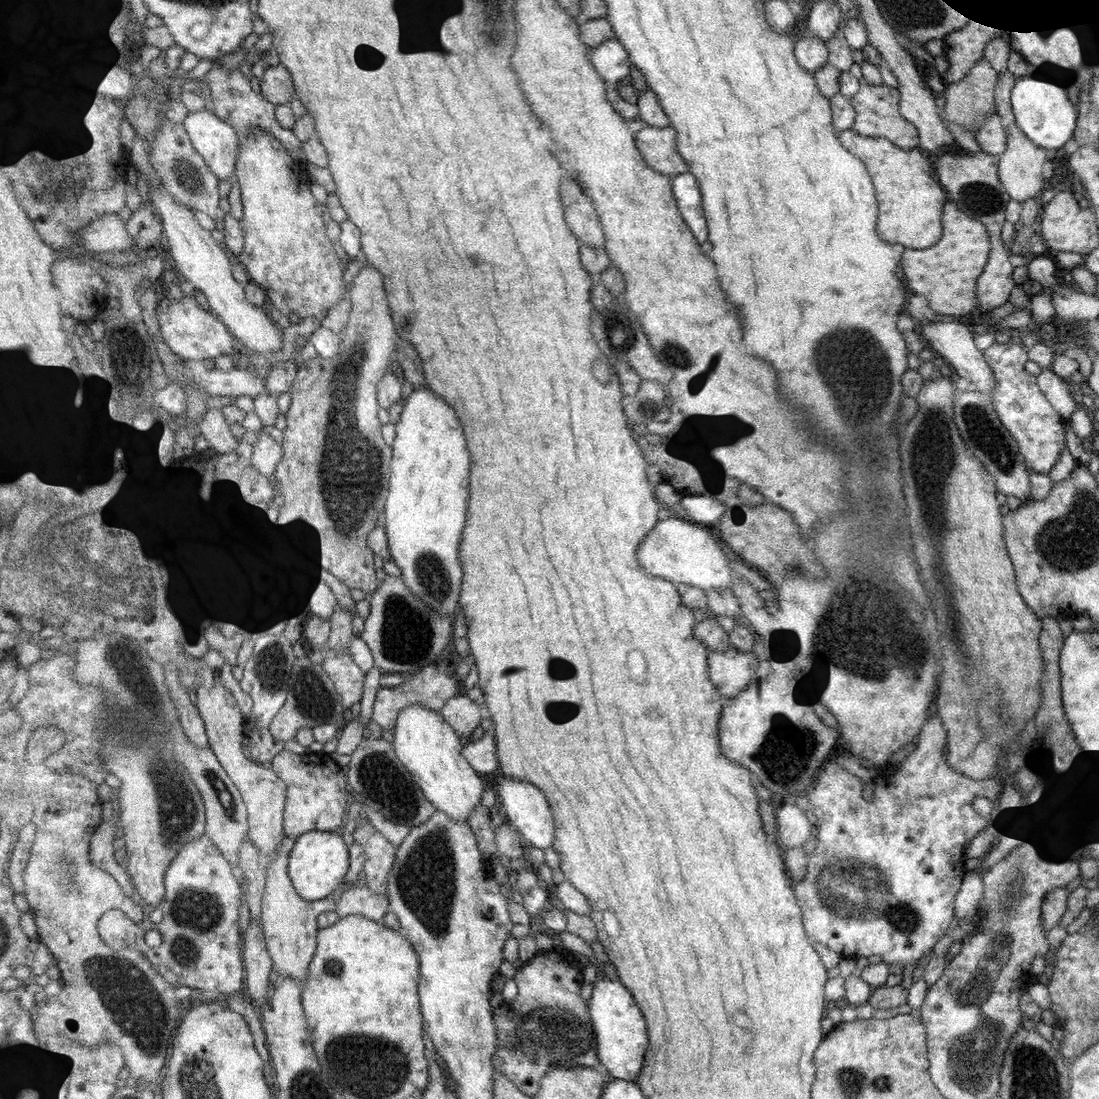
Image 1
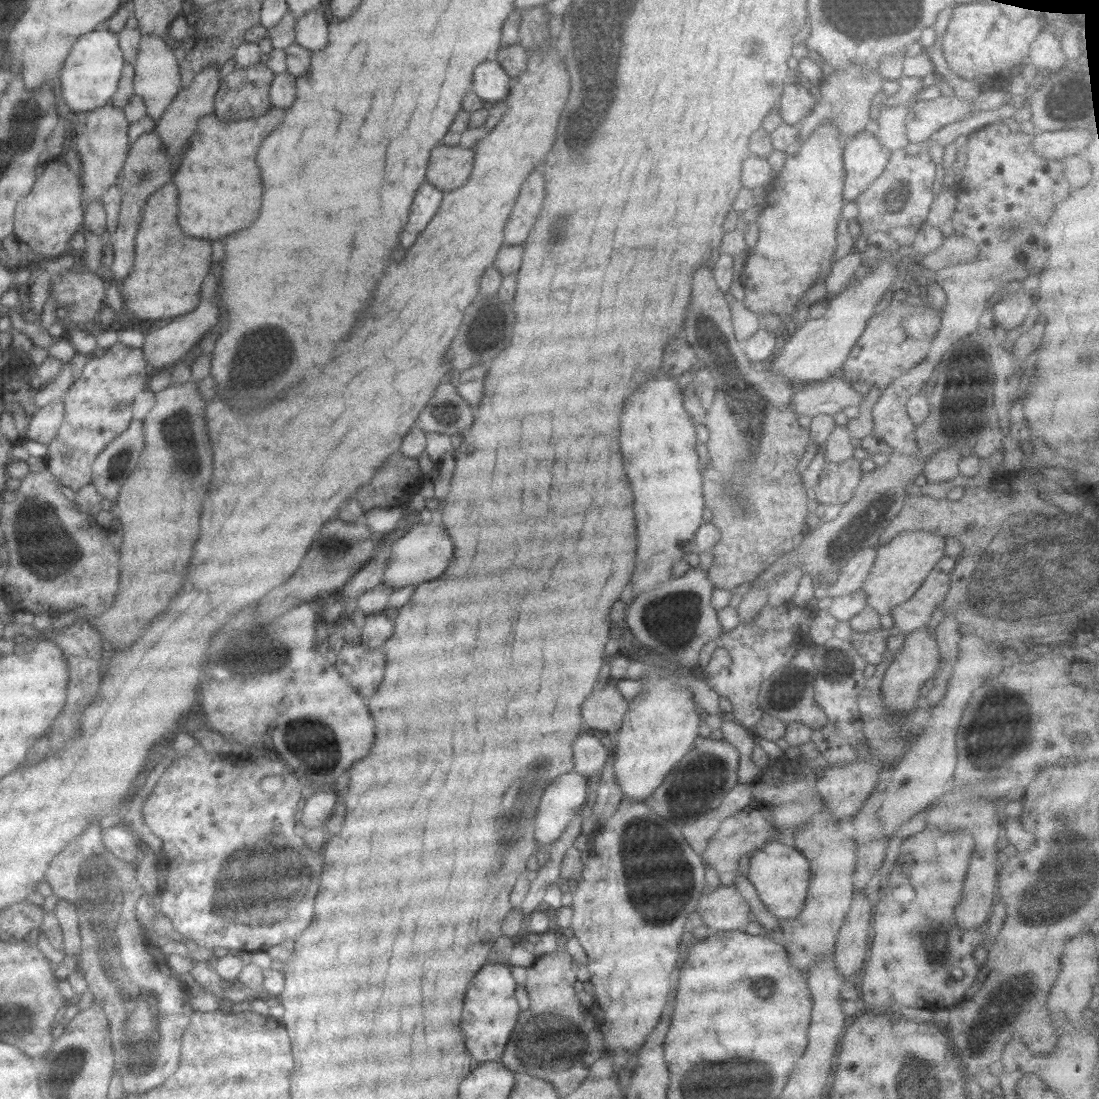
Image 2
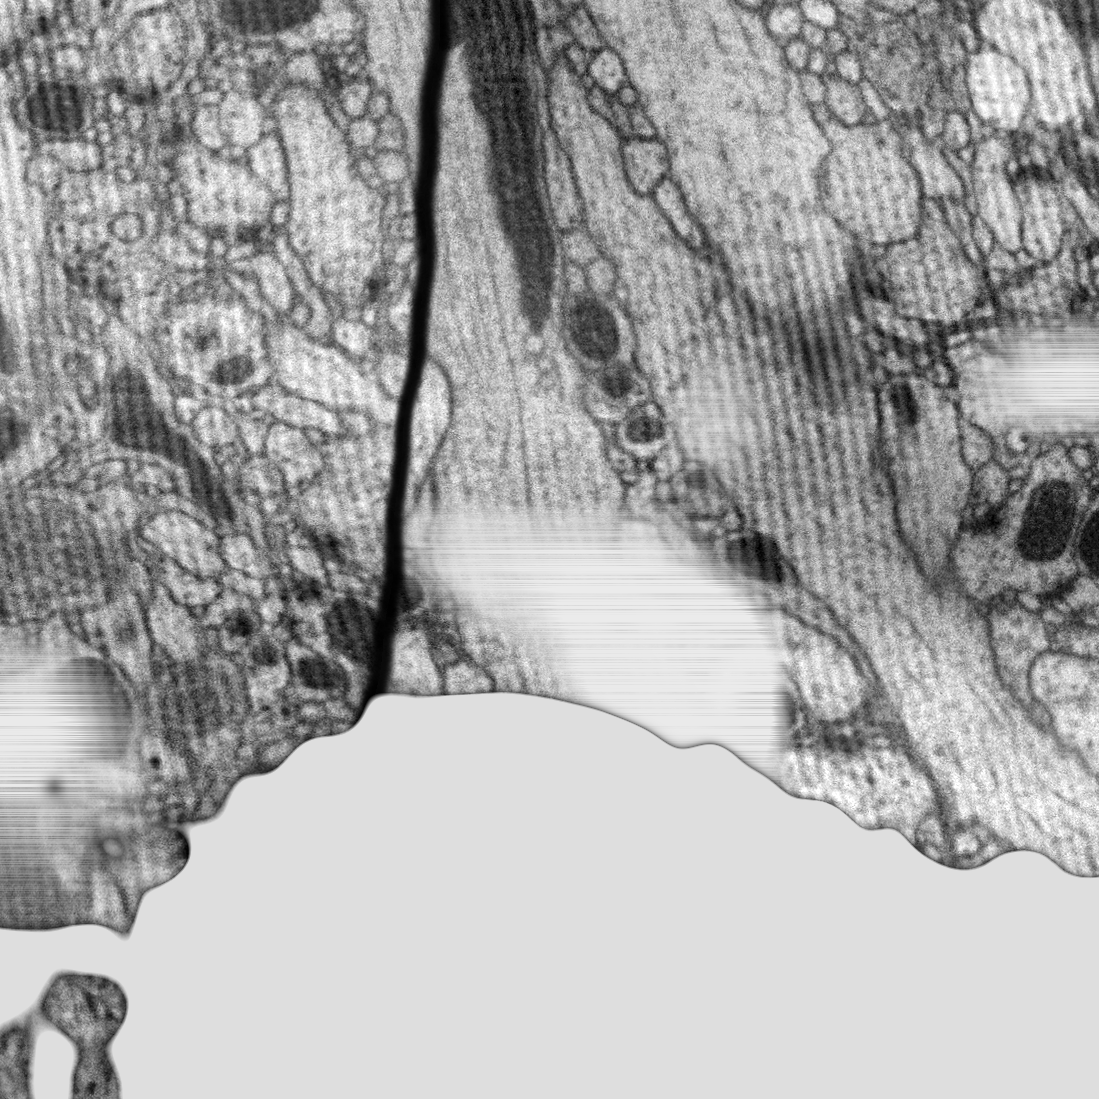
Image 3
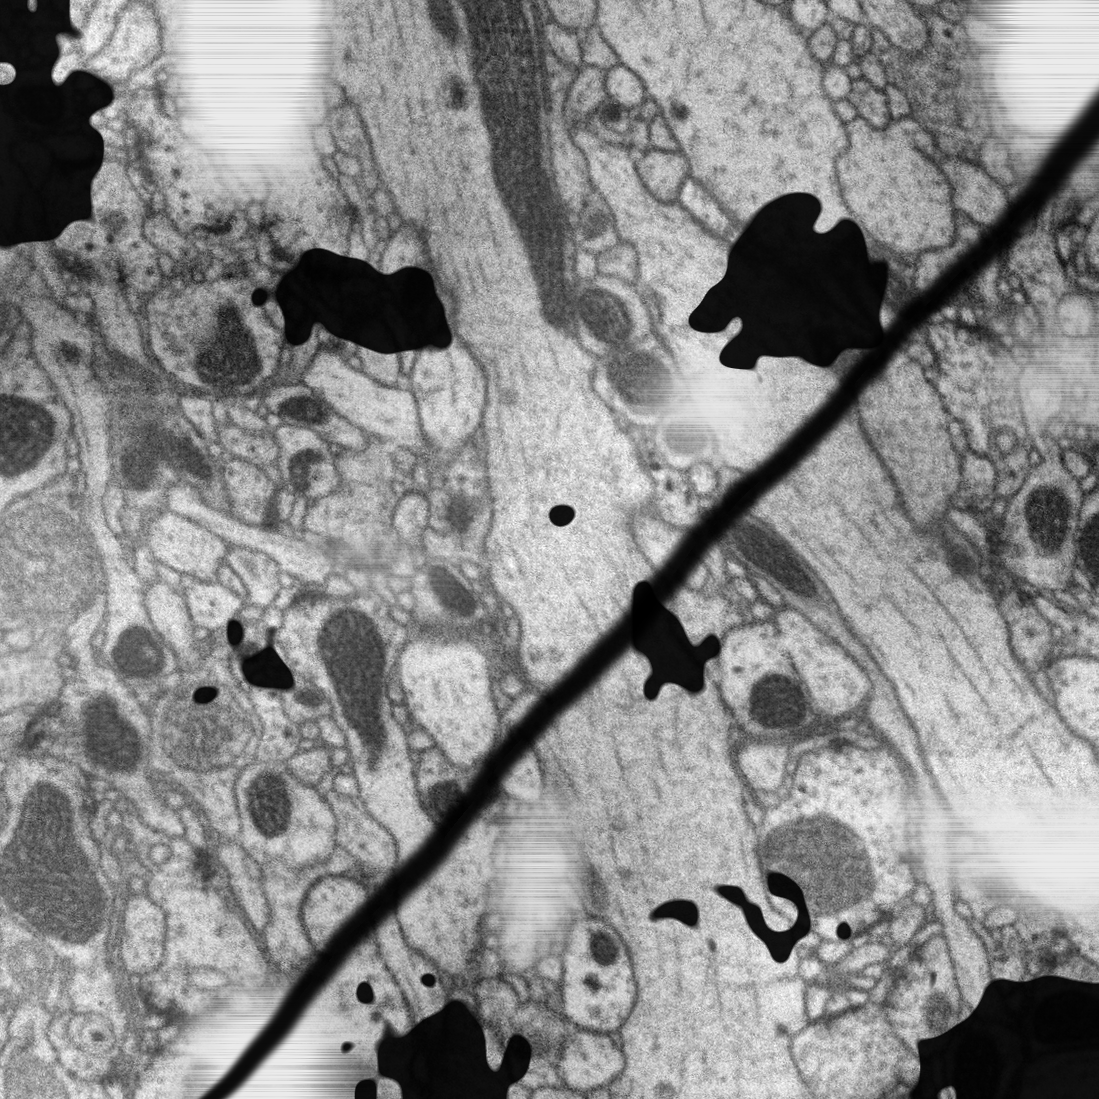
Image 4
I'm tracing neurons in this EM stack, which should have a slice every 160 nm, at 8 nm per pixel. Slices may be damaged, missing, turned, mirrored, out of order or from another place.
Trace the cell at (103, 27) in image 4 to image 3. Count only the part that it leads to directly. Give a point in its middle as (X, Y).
(140, 3)

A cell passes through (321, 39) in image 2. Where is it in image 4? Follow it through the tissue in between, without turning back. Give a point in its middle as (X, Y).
(808, 9)

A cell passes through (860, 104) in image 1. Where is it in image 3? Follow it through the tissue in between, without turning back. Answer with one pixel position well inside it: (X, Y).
(844, 100)

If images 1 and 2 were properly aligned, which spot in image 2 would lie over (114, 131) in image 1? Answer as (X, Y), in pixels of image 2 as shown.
(961, 163)

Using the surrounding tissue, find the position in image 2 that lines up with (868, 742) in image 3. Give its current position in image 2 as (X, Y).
(211, 753)

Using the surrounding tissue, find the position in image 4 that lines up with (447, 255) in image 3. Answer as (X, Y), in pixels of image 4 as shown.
(469, 261)

